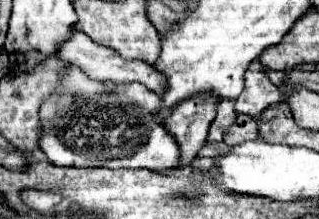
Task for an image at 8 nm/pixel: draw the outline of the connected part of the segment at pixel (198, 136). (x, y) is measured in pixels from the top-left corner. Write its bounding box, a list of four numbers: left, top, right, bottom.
[163,96,217,170]

